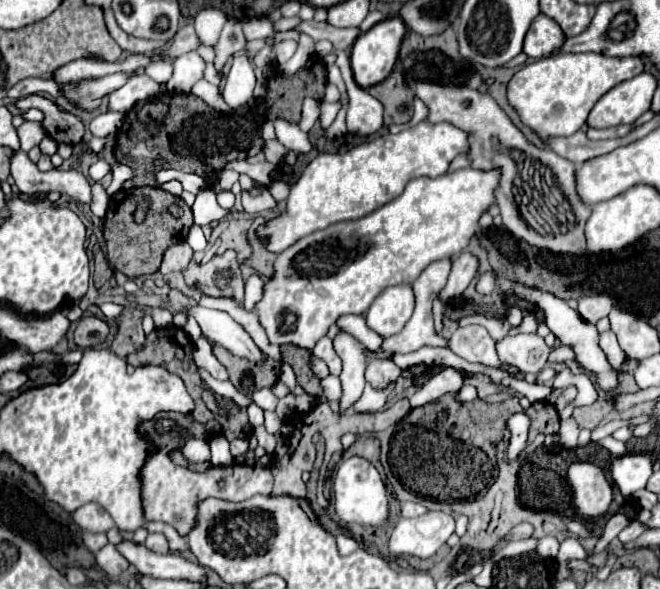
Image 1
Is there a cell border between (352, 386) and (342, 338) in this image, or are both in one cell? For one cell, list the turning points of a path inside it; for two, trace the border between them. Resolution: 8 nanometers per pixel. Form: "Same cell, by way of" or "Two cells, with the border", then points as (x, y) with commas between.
Same cell, by way of (353, 381)

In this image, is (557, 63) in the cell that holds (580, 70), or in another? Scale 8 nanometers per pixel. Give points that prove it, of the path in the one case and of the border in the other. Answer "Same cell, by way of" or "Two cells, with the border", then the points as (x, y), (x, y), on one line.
Same cell, by way of (569, 63)

